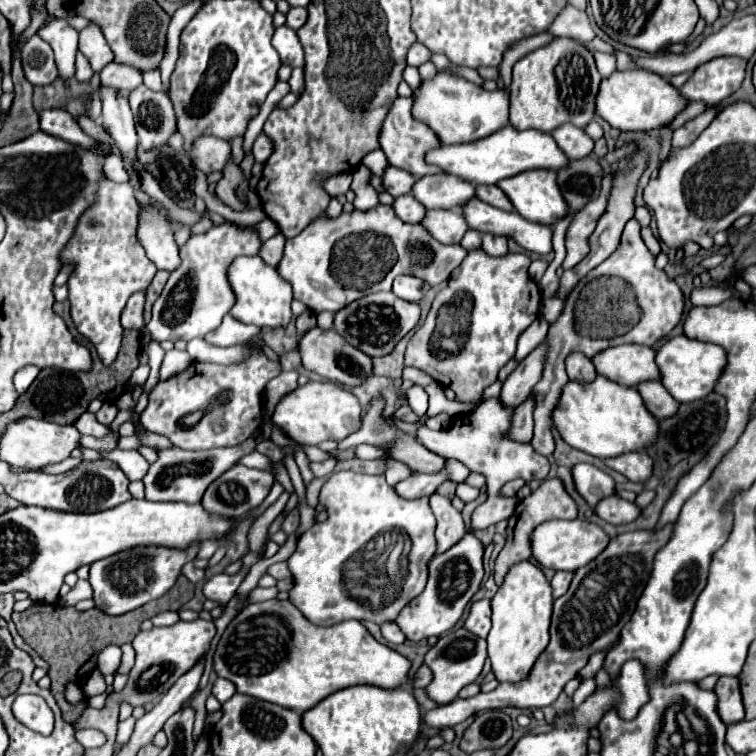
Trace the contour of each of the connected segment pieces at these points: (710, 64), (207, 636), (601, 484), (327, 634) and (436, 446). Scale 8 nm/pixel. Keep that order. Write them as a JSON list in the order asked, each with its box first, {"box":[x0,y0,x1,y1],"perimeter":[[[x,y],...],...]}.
[{"box":[680,56,748,106],"perimeter":[[[718,56],[716,60],[708,60],[692,72],[688,82],[680,88],[680,96],[688,102],[716,106],[740,88],[746,64],[748,60],[738,56]]]},{"box":[120,620,216,706],"perimeter":[[[194,620],[194,622],[176,622],[168,628],[152,628],[150,632],[140,632],[132,646],[136,650],[136,662],[128,674],[128,682],[122,688],[120,696],[122,702],[128,702],[130,706],[148,706],[158,696],[164,696],[168,688],[184,674],[188,672],[202,656],[208,652],[210,642],[216,634],[216,626],[210,620]]]},{"box":[572,464,614,506],"perimeter":[[[574,464],[572,466],[572,480],[576,492],[594,506],[602,498],[614,494],[614,480],[604,474],[602,470],[594,468],[592,464]]]},{"box":[214,598,410,712],"perimeter":[[[274,598],[274,600],[260,602],[260,604],[252,604],[252,606],[244,608],[244,610],[226,626],[226,630],[224,630],[224,634],[220,636],[220,640],[218,640],[218,644],[216,644],[216,650],[214,650],[214,672],[216,672],[220,678],[230,680],[230,682],[236,686],[236,690],[238,690],[240,694],[248,694],[248,696],[252,696],[252,698],[266,700],[266,702],[272,702],[272,704],[278,704],[278,706],[284,706],[284,708],[294,708],[294,710],[298,710],[298,712],[310,710],[310,708],[312,708],[314,704],[318,704],[320,700],[324,700],[324,698],[330,696],[332,692],[342,690],[342,688],[346,688],[346,686],[372,684],[372,686],[380,686],[380,688],[396,688],[398,684],[402,684],[402,682],[406,680],[408,670],[410,670],[410,662],[408,662],[402,654],[394,652],[392,648],[388,648],[388,646],[376,642],[376,640],[372,638],[372,634],[364,628],[362,622],[348,620],[348,622],[340,622],[340,624],[322,628],[322,626],[316,626],[316,624],[310,624],[310,622],[302,616],[302,612],[296,610],[296,606],[290,604],[288,600],[276,600],[276,598]]]},{"box":[394,398,550,530],"perimeter":[[[490,398],[486,402],[482,402],[468,418],[466,416],[460,416],[460,418],[454,418],[450,428],[444,428],[444,430],[430,430],[420,416],[416,416],[412,412],[410,406],[402,406],[394,412],[394,416],[402,422],[410,422],[410,424],[418,424],[418,430],[416,430],[416,438],[420,444],[424,444],[430,452],[442,456],[442,458],[456,458],[460,462],[464,462],[468,468],[472,468],[472,472],[480,472],[486,476],[486,484],[488,484],[488,500],[478,506],[474,512],[472,512],[472,518],[470,518],[470,526],[472,530],[484,530],[492,524],[498,524],[500,520],[506,520],[508,516],[512,516],[516,506],[518,505],[517,497],[504,497],[500,494],[500,488],[504,486],[504,482],[508,480],[514,480],[514,478],[524,478],[526,482],[530,480],[544,480],[548,470],[550,470],[550,462],[536,454],[532,450],[532,444],[518,444],[510,438],[506,438],[506,430],[510,428],[510,416],[512,416],[512,410],[504,408],[500,404],[500,400],[496,398]]]}]

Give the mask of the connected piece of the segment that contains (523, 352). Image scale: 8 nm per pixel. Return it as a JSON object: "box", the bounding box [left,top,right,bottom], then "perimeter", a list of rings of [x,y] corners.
{"box":[514,316,548,362],"perimeter":[[[538,316],[534,322],[532,322],[532,326],[530,328],[526,328],[522,334],[520,334],[520,338],[518,338],[518,350],[516,350],[516,354],[514,354],[514,360],[516,362],[520,362],[522,358],[526,358],[536,346],[540,346],[540,342],[546,338],[546,334],[548,334],[548,322],[542,318],[542,316]]]}

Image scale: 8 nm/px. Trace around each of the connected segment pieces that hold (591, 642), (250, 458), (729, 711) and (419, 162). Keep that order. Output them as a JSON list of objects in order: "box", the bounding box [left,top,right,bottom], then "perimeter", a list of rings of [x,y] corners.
[{"box":[422,524,672,728],"perimeter":[[[672,524],[662,528],[660,532],[624,532],[608,542],[608,548],[596,556],[596,560],[588,562],[586,566],[574,572],[572,584],[560,600],[554,602],[552,626],[550,626],[550,644],[542,654],[542,660],[536,662],[530,676],[518,684],[498,684],[496,690],[472,698],[456,698],[454,702],[432,708],[422,716],[422,724],[428,728],[454,728],[456,724],[464,722],[466,718],[474,716],[478,710],[490,708],[544,708],[560,696],[564,684],[578,676],[578,672],[586,666],[592,652],[604,650],[612,644],[618,636],[622,626],[630,620],[636,602],[648,582],[652,572],[652,560],[658,548],[668,542],[672,534]]]},{"box":[238,452,272,472],"perimeter":[[[250,452],[250,454],[242,456],[238,464],[244,464],[244,466],[252,466],[252,468],[260,468],[260,470],[272,472],[272,460],[266,458],[264,454],[260,454],[260,452]]]},{"box":[714,676,744,724],"perimeter":[[[724,676],[718,678],[714,692],[718,696],[718,716],[724,724],[736,724],[744,720],[744,706],[742,706],[742,696],[740,696],[740,686],[734,676]]]},{"box":[380,98,442,178],"perimeter":[[[396,98],[392,102],[392,108],[388,110],[388,116],[384,118],[384,124],[380,128],[380,150],[386,154],[386,160],[390,166],[402,168],[402,170],[410,172],[414,178],[420,178],[426,174],[440,174],[442,172],[440,168],[424,162],[424,152],[438,146],[440,142],[426,124],[412,120],[410,108],[412,108],[412,98]]]}]

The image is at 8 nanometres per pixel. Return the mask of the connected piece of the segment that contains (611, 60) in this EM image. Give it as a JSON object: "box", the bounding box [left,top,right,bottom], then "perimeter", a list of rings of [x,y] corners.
{"box":[594,52,616,78],"perimeter":[[[594,52],[596,64],[598,64],[598,72],[602,74],[602,78],[608,78],[614,70],[616,70],[616,58],[610,54],[602,54],[602,52]]]}

